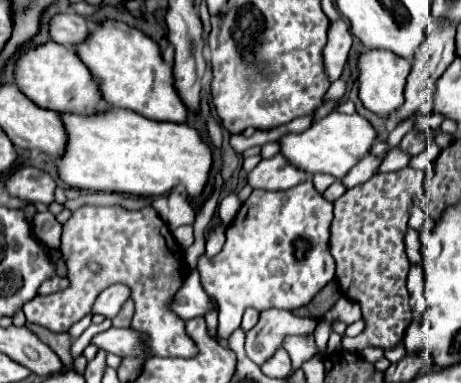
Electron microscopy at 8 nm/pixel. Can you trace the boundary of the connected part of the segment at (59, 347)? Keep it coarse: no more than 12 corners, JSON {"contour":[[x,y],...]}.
{"contour":[[26,322],[44,344],[62,358],[64,366],[72,364],[68,334],[54,334],[48,328]]}

